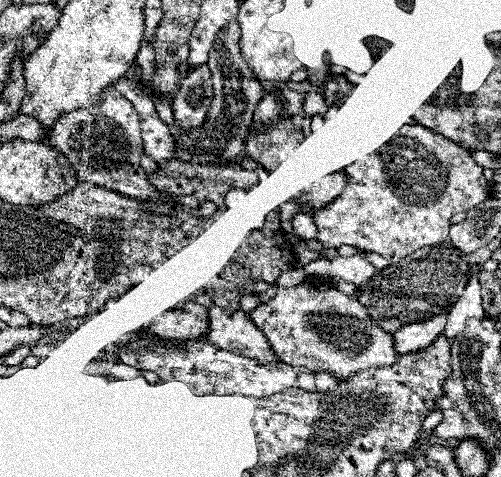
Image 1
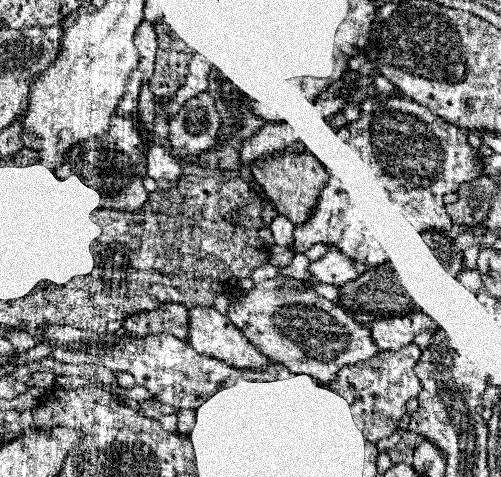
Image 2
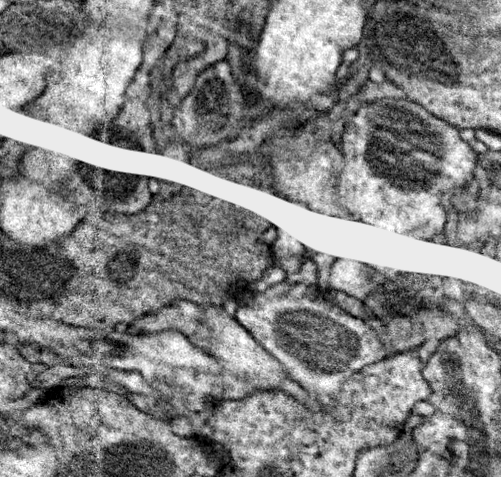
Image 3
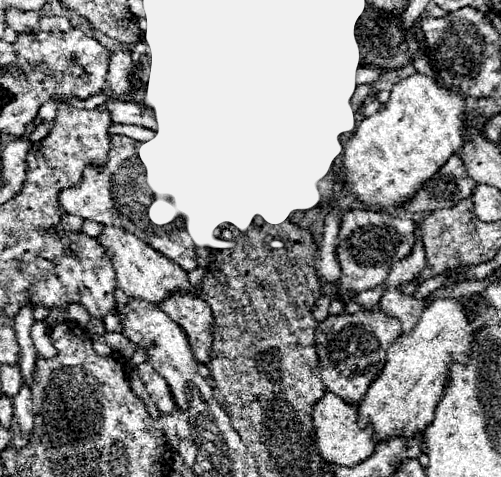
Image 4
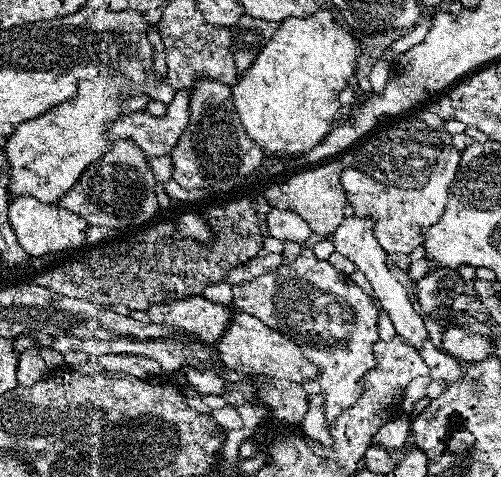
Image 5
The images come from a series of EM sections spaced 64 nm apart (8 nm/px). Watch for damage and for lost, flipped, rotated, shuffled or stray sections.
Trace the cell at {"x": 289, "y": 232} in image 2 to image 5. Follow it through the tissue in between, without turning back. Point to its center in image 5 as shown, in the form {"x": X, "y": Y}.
{"x": 285, "y": 226}

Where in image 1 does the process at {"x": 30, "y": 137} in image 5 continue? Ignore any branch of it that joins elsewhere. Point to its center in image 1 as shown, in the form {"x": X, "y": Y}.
{"x": 95, "y": 41}

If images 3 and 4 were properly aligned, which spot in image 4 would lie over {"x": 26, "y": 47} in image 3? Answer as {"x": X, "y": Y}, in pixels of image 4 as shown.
{"x": 485, "y": 405}

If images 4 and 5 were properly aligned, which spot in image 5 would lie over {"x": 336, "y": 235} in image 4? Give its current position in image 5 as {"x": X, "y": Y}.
{"x": 239, "y": 175}

